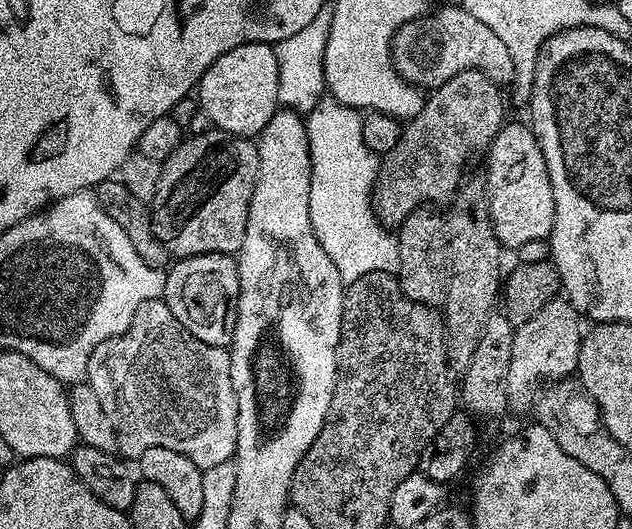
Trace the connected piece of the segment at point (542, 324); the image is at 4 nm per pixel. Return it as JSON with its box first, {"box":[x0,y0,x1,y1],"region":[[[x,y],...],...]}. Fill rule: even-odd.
{"box":[508,296,582,411],"region":[[[557,296],[550,299],[546,308],[538,312],[538,316],[530,316],[526,324],[515,327],[508,369],[508,405],[513,411],[524,410],[527,406],[529,409],[533,405],[534,395],[537,393],[536,385],[539,382],[551,383],[553,380],[564,380],[576,374],[582,341],[580,322],[582,323],[582,315],[567,297]]]}

